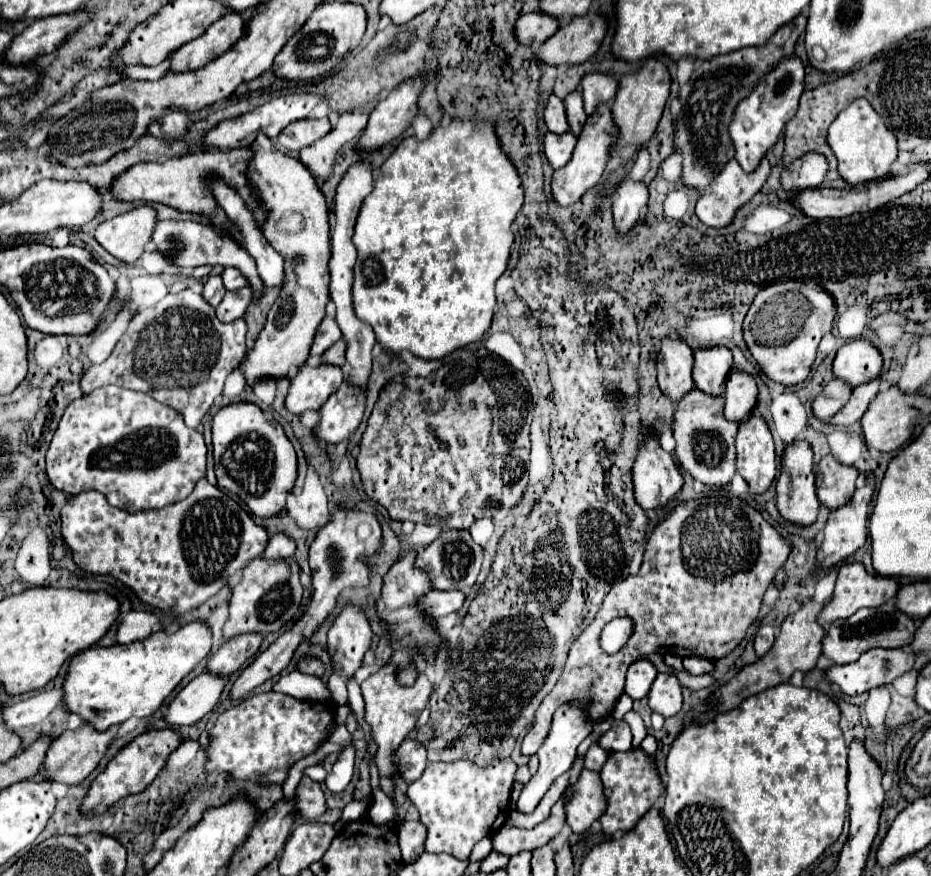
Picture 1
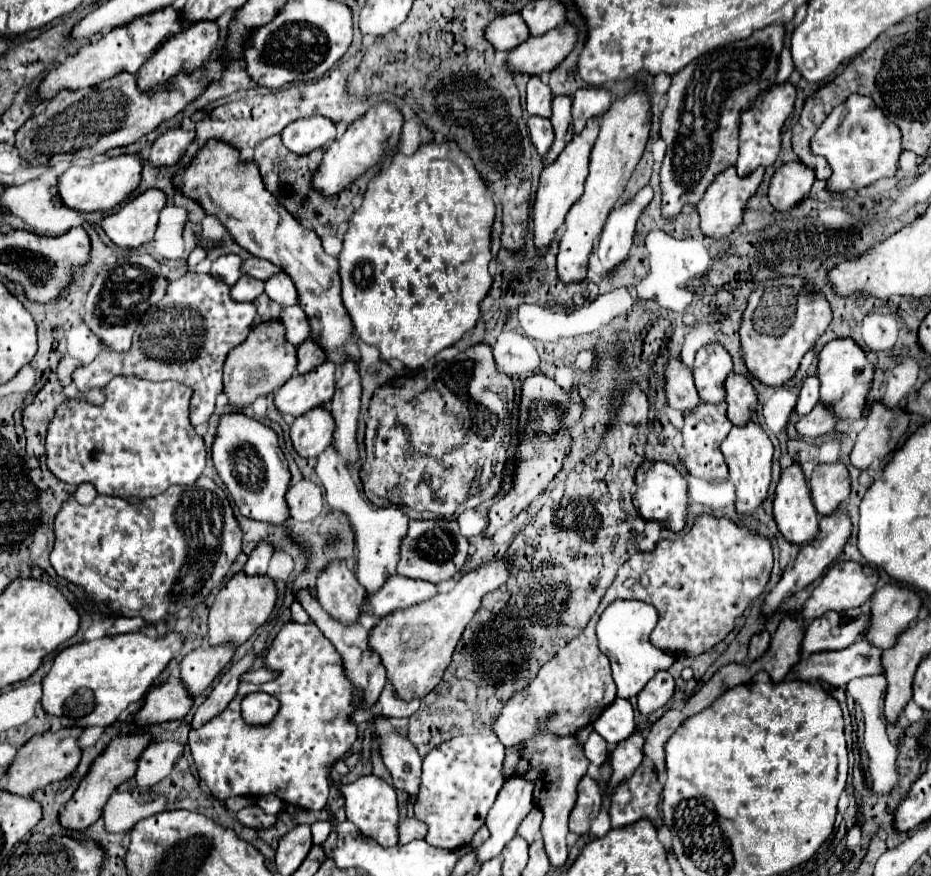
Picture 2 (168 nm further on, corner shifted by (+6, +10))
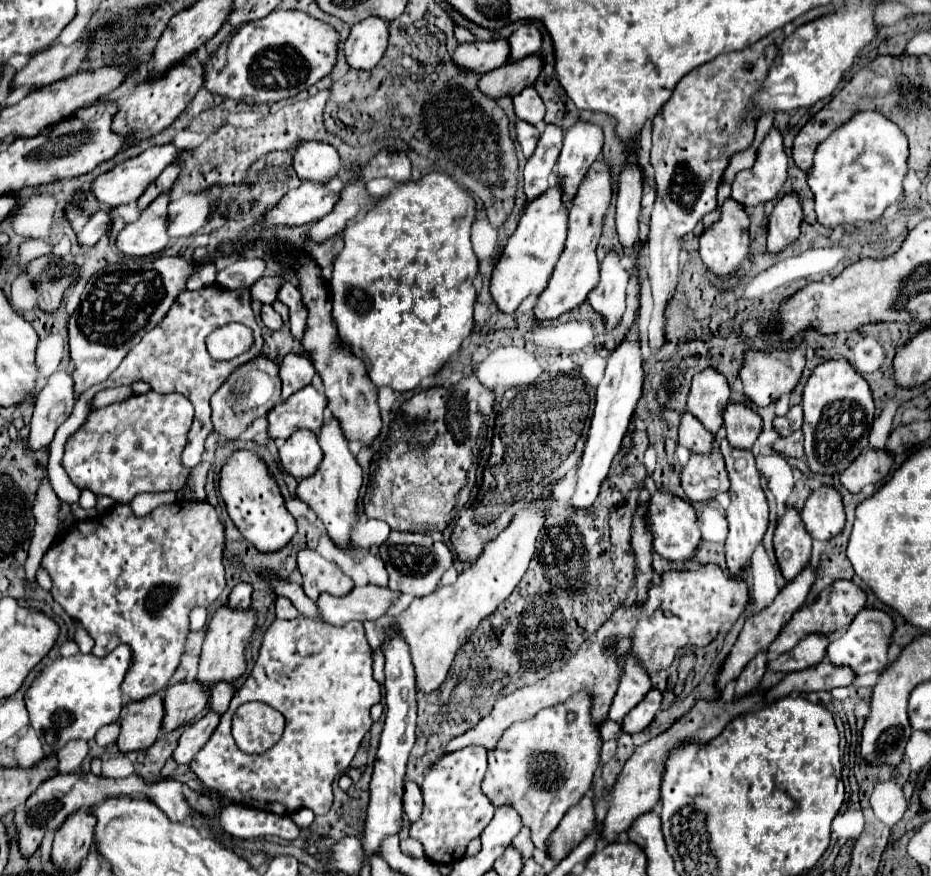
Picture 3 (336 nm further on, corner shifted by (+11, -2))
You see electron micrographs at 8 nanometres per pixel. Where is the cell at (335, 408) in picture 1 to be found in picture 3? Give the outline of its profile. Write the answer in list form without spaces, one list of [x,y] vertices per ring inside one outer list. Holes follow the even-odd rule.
[[[295,431],[281,447],[279,459],[283,469],[295,479],[305,479],[317,471],[323,451],[317,443],[317,435],[311,431]]]

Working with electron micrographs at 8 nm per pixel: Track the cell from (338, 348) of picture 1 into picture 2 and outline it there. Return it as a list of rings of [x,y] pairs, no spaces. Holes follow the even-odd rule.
[[[306,339],[306,341],[296,349],[296,355],[298,355],[298,367],[296,367],[296,371],[298,371],[300,375],[312,371],[314,367],[318,367],[318,365],[322,365],[322,363],[326,361],[324,351],[322,351],[312,339]]]

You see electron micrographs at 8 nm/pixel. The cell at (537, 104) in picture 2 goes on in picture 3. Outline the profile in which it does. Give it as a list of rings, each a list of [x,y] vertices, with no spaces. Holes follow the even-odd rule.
[[[527,87],[519,95],[515,95],[513,105],[515,105],[515,113],[517,113],[519,119],[523,119],[531,125],[541,125],[543,123],[545,105],[543,105],[539,93],[535,91],[535,87]]]

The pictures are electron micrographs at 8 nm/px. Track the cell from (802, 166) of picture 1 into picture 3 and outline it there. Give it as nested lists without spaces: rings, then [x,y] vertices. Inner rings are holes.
[[[785,193],[773,207],[769,217],[769,237],[767,237],[767,251],[779,253],[789,243],[799,237],[799,225],[803,219],[801,199],[797,193]]]

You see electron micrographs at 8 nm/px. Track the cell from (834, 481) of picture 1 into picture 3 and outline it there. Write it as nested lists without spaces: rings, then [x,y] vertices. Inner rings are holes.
[[[821,485],[805,501],[805,507],[801,509],[801,517],[807,533],[813,539],[827,541],[835,537],[845,527],[841,493],[833,485]]]

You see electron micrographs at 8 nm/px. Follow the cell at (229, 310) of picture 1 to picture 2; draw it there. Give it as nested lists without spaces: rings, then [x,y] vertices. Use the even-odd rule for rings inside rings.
[[[244,275],[234,287],[232,287],[232,295],[238,301],[254,301],[256,297],[260,297],[264,293],[264,281],[254,279]]]

